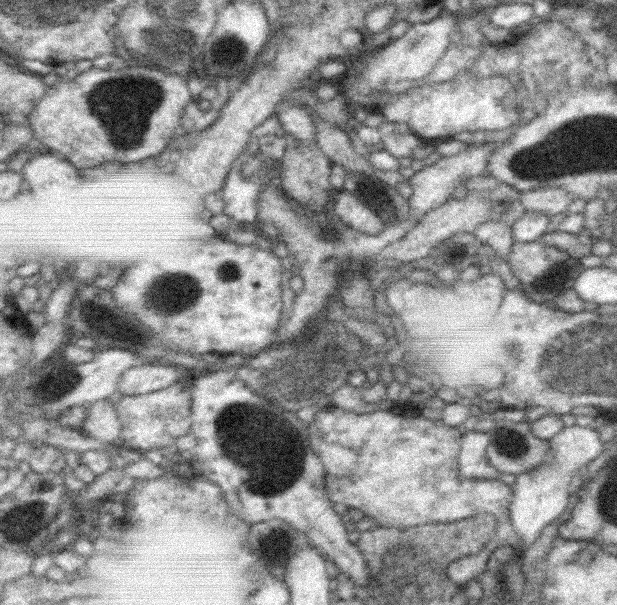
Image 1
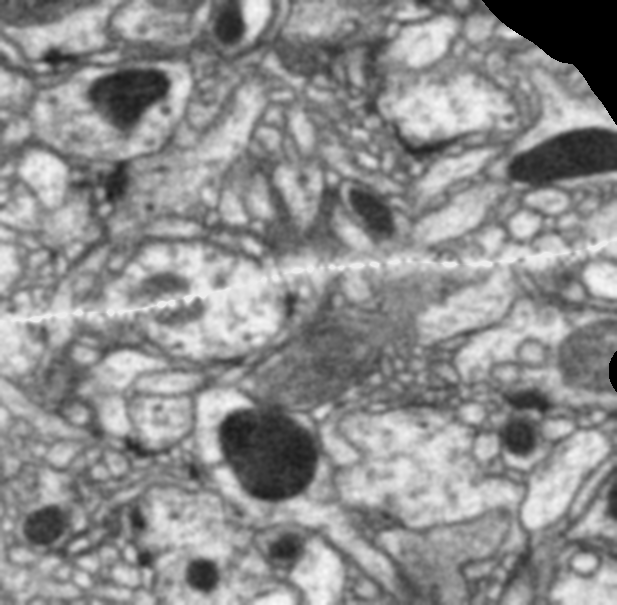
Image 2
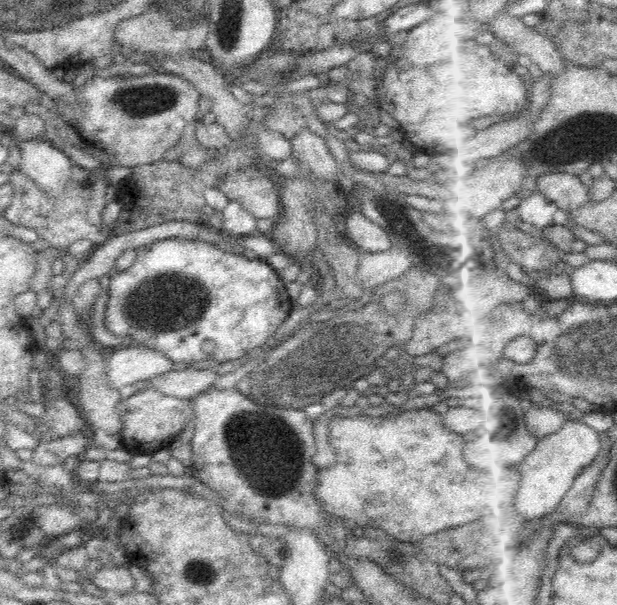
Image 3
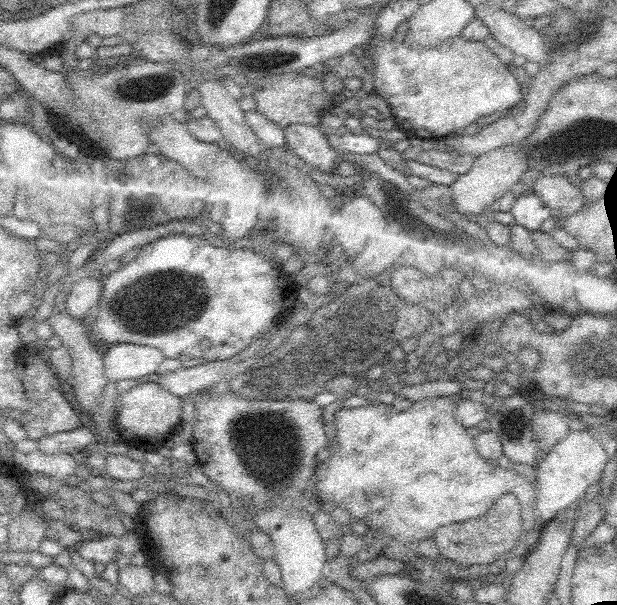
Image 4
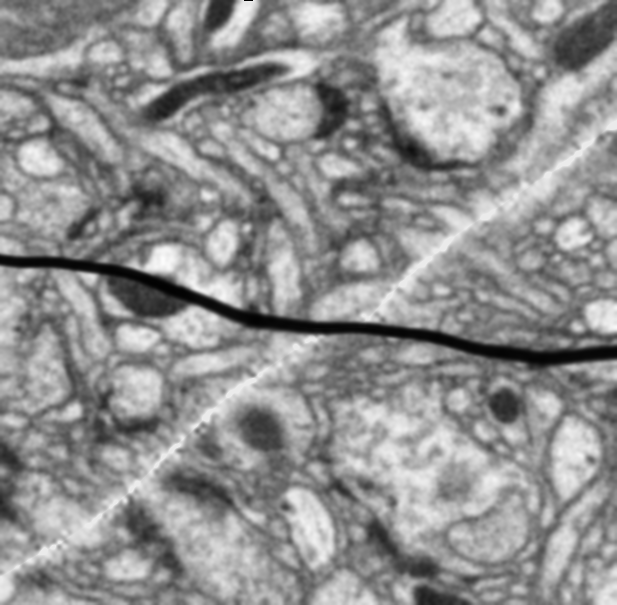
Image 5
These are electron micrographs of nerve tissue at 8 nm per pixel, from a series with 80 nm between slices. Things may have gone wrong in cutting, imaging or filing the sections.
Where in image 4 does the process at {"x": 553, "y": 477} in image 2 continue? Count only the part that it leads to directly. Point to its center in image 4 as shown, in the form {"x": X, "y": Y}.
{"x": 563, "y": 476}

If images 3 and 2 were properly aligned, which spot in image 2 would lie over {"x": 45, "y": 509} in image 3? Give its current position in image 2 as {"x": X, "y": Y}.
{"x": 66, "y": 504}

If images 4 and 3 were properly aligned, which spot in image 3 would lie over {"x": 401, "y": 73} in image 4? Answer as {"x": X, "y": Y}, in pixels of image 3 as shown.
{"x": 407, "y": 82}

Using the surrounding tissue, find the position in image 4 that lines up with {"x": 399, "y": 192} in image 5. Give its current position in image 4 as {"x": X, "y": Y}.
{"x": 399, "y": 157}

